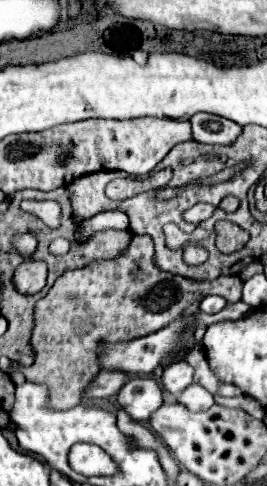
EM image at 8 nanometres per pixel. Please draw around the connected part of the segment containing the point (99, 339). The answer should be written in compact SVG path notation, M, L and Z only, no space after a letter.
M136 235L132 238L124 256L118 256L116 260L92 262L80 270L64 272L54 282L50 292L38 300L36 312L34 312L36 328L32 334L32 346L36 350L36 360L32 366L22 366L20 372L30 382L44 382L50 386L52 408L66 410L82 402L84 392L90 386L90 380L94 380L94 376L102 370L100 352L102 352L104 342L126 342L132 338L140 338L140 336L158 332L160 328L176 320L188 306L192 306L196 300L204 296L218 295L226 298L228 302L240 300L242 280L237 275L220 276L212 282L194 282L186 276L158 270L154 266L153 256L152 238L148 235Z

